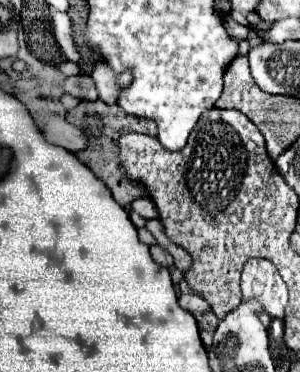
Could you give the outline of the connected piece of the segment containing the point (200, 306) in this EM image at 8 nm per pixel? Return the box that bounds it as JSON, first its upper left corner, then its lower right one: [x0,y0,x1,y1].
[178,294,218,348]

